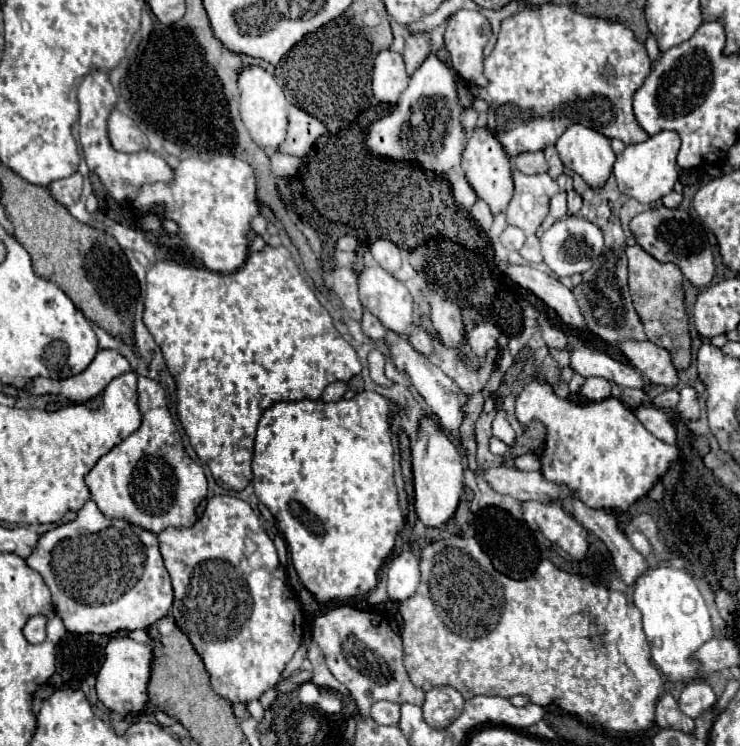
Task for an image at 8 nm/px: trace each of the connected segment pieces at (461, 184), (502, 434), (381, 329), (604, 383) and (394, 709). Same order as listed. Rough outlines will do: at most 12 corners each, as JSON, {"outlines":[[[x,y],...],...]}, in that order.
{"outlines":[[[461,175],[451,185],[455,203],[471,209],[475,191]],[[497,411],[493,435],[515,445],[515,431],[504,411]],[[369,311],[363,313],[363,333],[373,341],[381,341],[385,327]],[[585,377],[577,393],[583,401],[603,401],[611,383],[603,377]],[[375,701],[371,719],[379,725],[399,723],[399,705]]]}

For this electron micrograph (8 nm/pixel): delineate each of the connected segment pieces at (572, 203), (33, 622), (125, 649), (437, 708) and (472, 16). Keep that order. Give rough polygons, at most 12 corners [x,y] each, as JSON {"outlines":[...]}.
{"outlines":[[[567,191],[567,215],[577,215],[581,197],[575,191]],[[31,617],[25,625],[25,637],[41,643],[43,617]],[[129,637],[105,647],[97,697],[115,713],[141,713],[153,647]],[[453,687],[425,695],[423,715],[435,729],[463,713],[465,699]],[[479,13],[449,17],[445,49],[463,79],[483,85],[491,25]]]}

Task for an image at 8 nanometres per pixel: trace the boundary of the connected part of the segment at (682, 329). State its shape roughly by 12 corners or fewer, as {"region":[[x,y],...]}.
{"region":[[627,247],[629,293],[647,339],[691,363],[681,269]]}

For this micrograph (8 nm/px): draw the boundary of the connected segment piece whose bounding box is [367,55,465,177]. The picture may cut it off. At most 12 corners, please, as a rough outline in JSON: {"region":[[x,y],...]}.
{"region":[[429,55],[367,149],[443,173],[465,133],[451,69]]}

